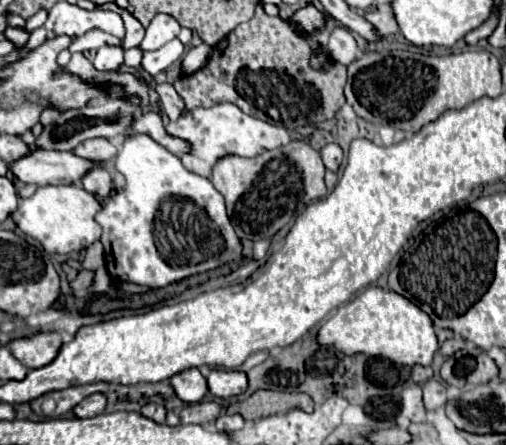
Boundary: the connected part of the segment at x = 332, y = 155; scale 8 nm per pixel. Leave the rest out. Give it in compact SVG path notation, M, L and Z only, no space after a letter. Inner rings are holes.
M326 144L326 146L320 150L320 154L322 154L322 160L324 160L324 166L326 166L328 170L332 170L332 172L338 172L338 168L340 168L340 164L342 164L342 160L344 160L342 148L340 148L338 144Z

